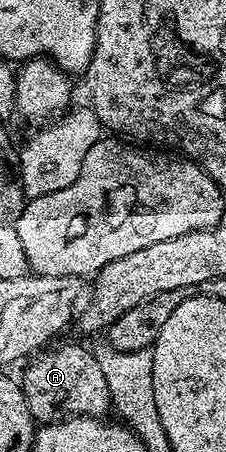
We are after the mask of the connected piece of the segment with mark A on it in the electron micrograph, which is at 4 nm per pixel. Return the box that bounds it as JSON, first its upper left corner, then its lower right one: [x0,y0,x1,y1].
[19,346,113,424]

